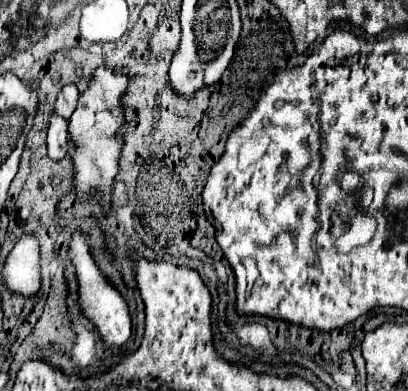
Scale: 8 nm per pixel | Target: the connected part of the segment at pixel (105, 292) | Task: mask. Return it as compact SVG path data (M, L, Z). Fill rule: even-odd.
M81 233L73 235L71 245L69 245L69 255L71 255L73 265L77 269L77 277L79 277L79 285L81 285L83 313L95 323L95 329L99 331L99 335L103 337L103 343L107 347L123 347L131 337L131 317L129 317L127 303L117 293L117 289L111 283L107 283L107 279L101 275L97 263L93 261L93 257L89 253L87 239Z

